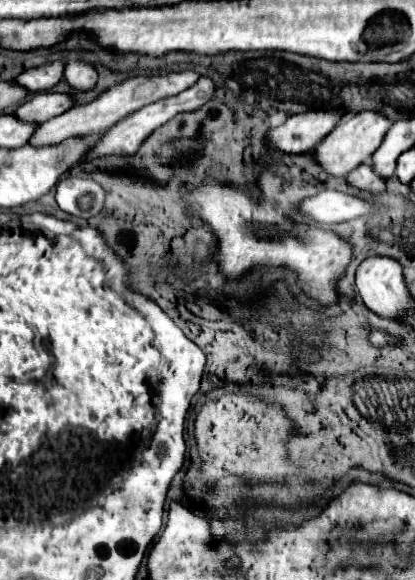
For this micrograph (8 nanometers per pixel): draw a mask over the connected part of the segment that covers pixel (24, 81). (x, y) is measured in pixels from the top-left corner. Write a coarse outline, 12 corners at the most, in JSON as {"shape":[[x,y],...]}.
{"shape":[[65,59],[23,71],[29,91],[47,91],[63,79]]}

